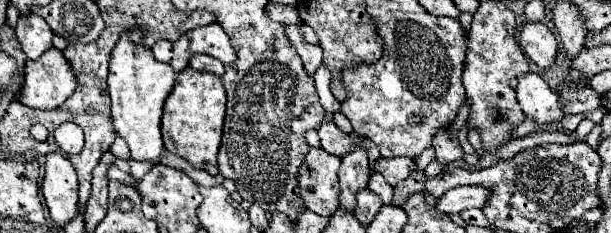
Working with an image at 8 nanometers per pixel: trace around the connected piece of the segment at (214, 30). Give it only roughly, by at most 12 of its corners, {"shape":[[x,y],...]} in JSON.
{"shape":[[218,23],[196,27],[174,43],[176,73],[196,53],[234,63],[236,53]]}

